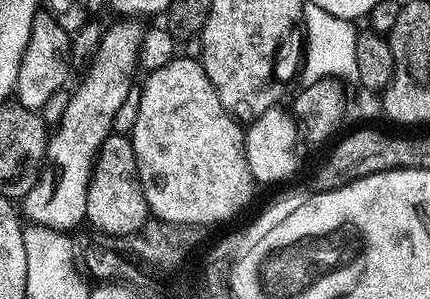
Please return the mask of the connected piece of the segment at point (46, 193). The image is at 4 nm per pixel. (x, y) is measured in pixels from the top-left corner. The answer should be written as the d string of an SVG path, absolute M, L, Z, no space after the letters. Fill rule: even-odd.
M135 21L119 22L123 23L115 23L102 32L79 88L71 91L71 100L61 121L48 134L47 154L39 173L39 181L35 190L27 194L28 213L35 215L40 211L47 215L55 207L55 215L59 218L57 227L62 232L74 232L74 227L87 218L87 190L95 157L108 135L112 134L114 117L136 82L135 71L144 28L138 27Z

